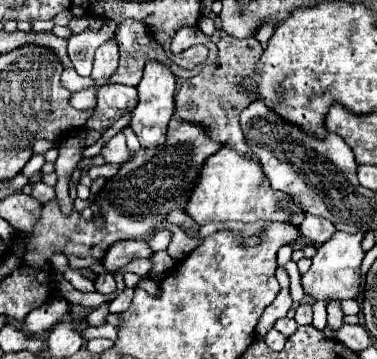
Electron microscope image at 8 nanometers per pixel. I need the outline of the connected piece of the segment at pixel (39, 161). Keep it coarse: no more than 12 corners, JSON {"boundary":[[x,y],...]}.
{"boundary":[[42,155],[34,157],[24,165],[20,173],[30,179],[46,163]]}

